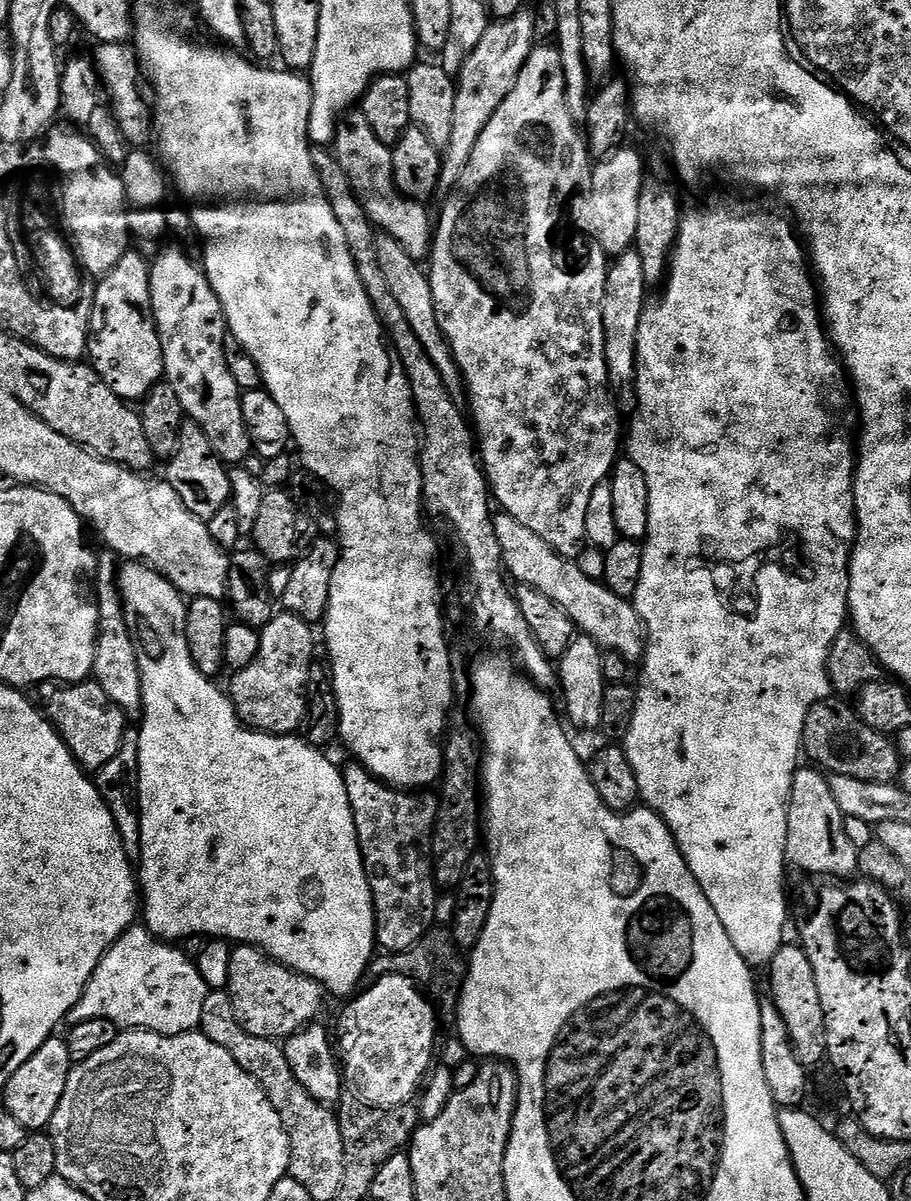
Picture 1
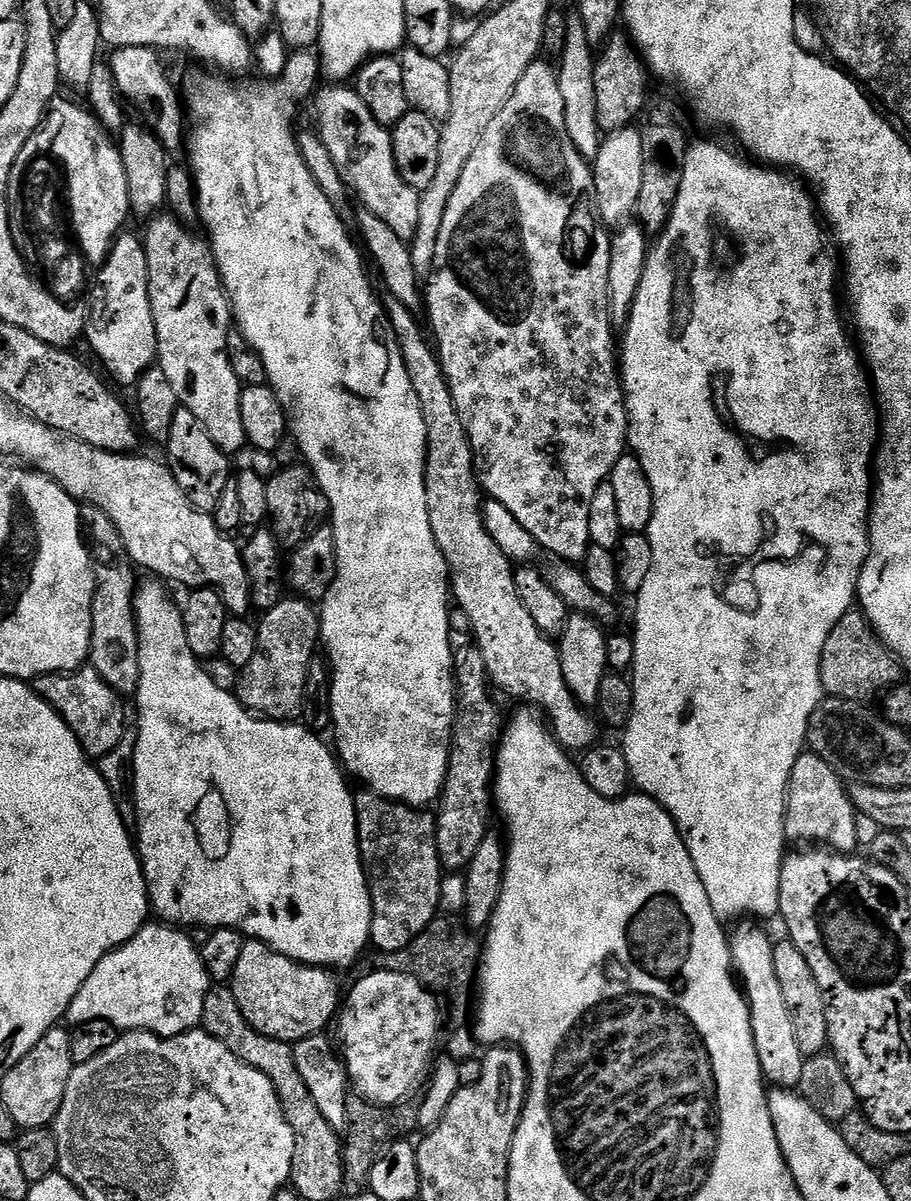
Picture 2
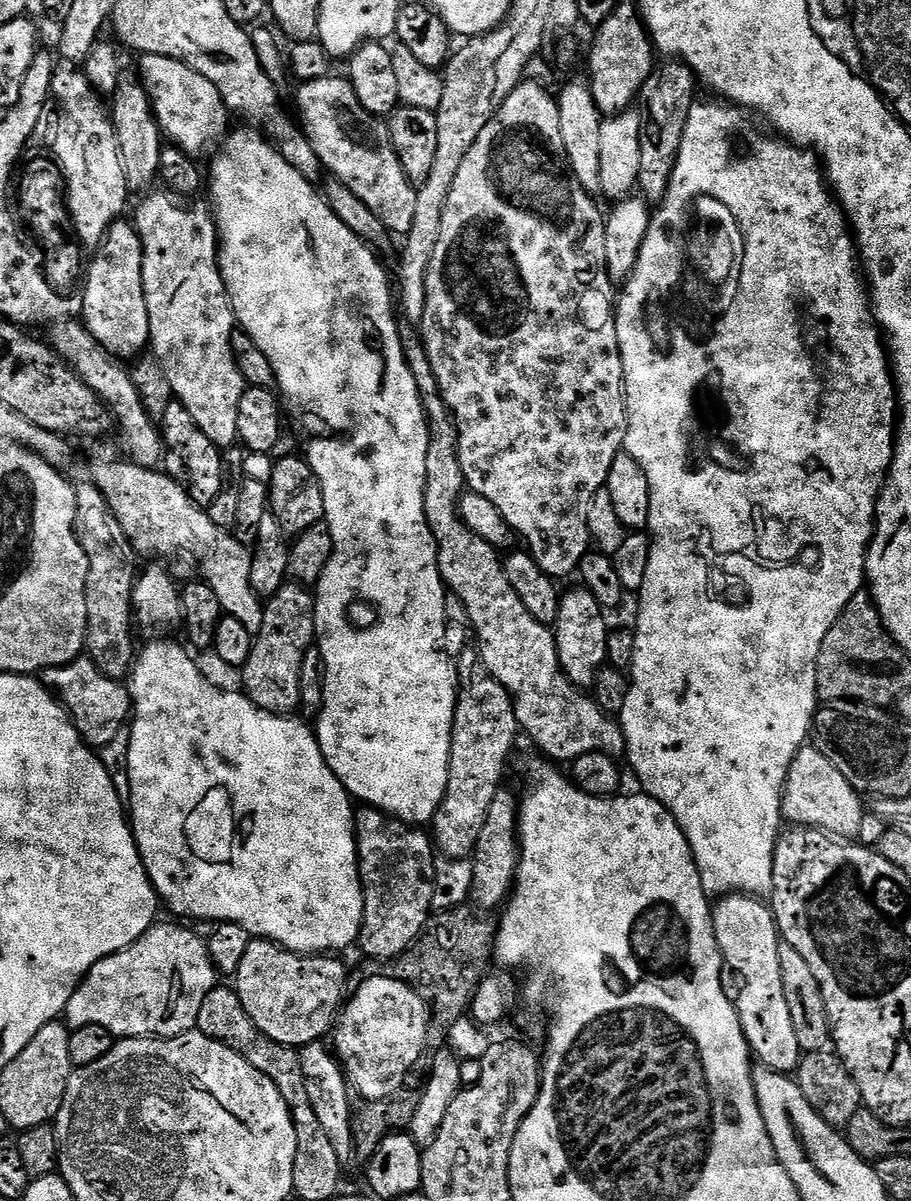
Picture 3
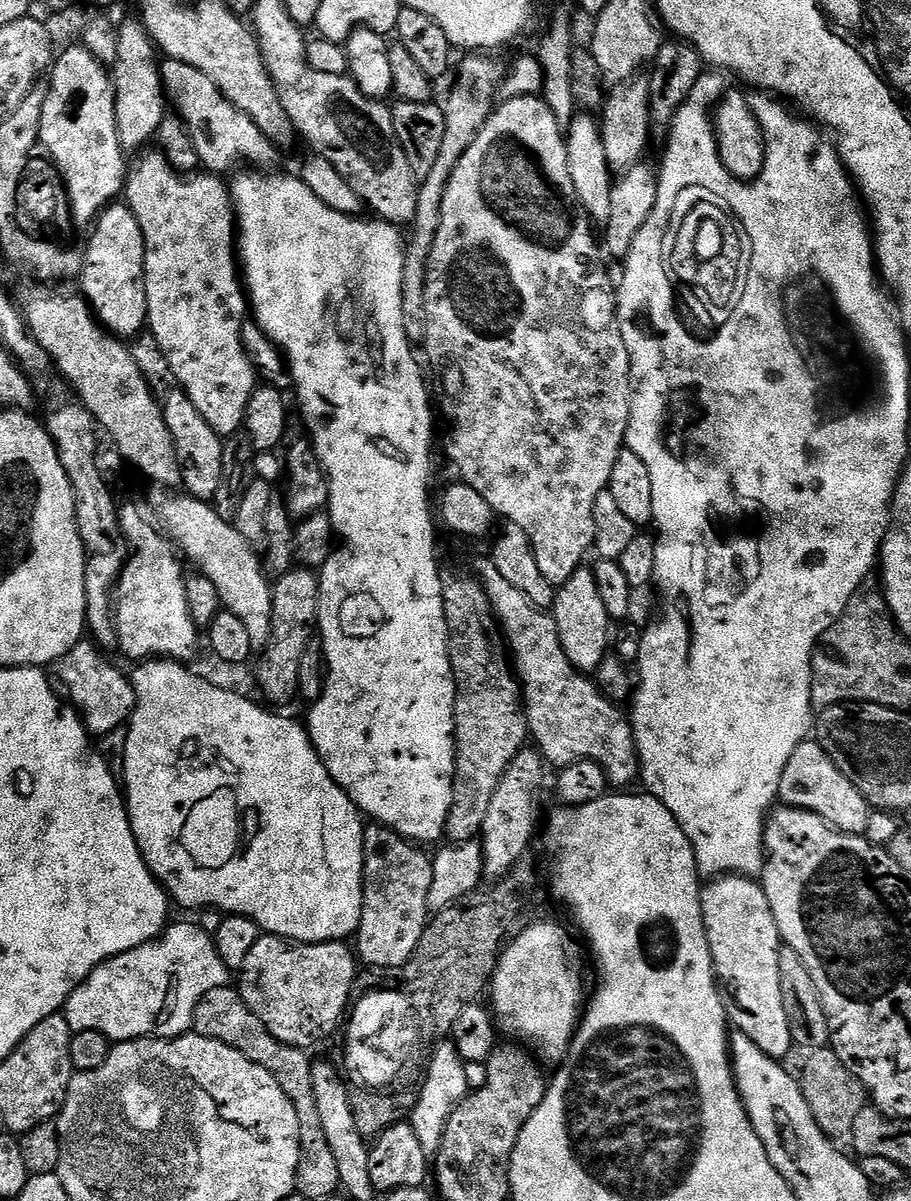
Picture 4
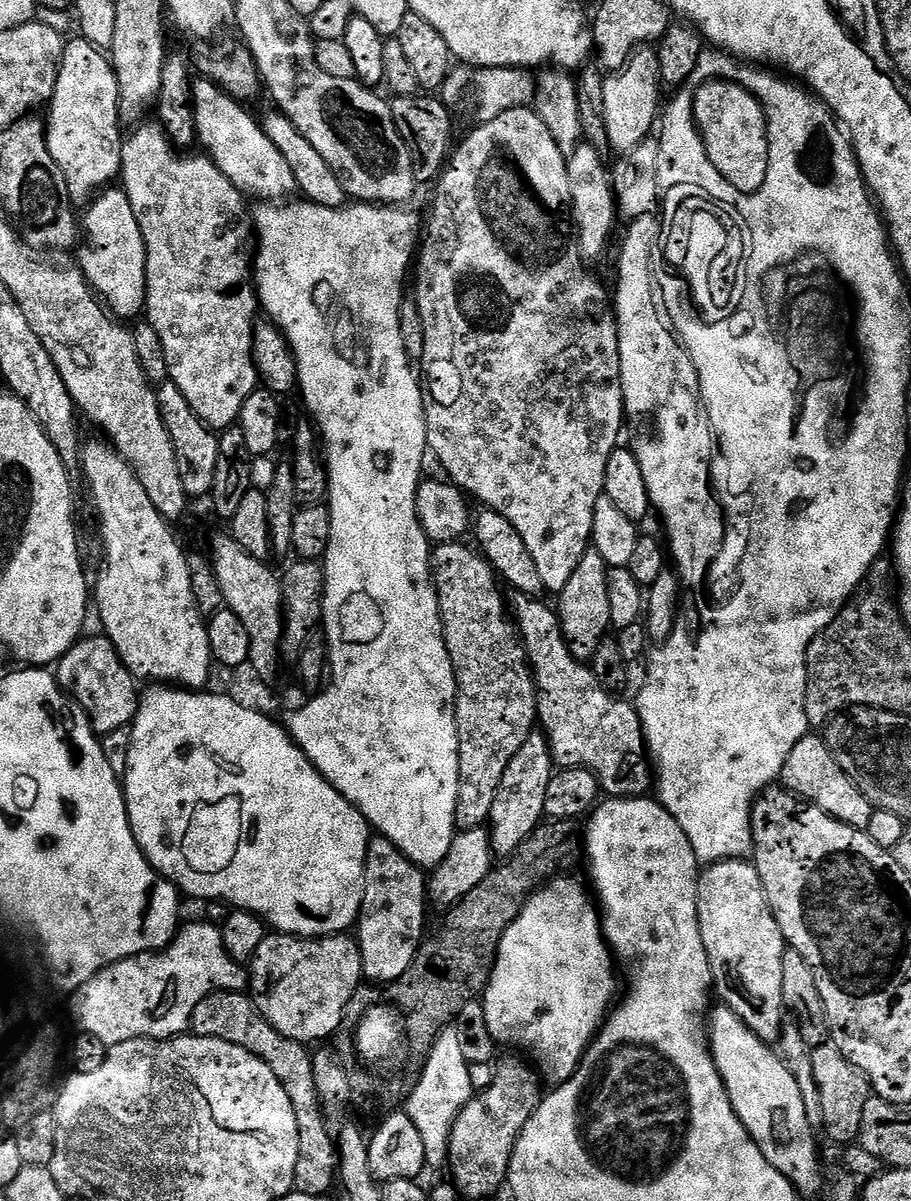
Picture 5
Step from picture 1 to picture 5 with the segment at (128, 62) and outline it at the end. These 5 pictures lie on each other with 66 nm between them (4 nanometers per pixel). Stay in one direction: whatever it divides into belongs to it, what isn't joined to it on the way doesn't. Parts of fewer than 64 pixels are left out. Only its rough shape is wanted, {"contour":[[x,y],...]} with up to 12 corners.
{"contour":[[193,83],[199,147],[245,197],[284,202],[294,173],[263,123]]}

